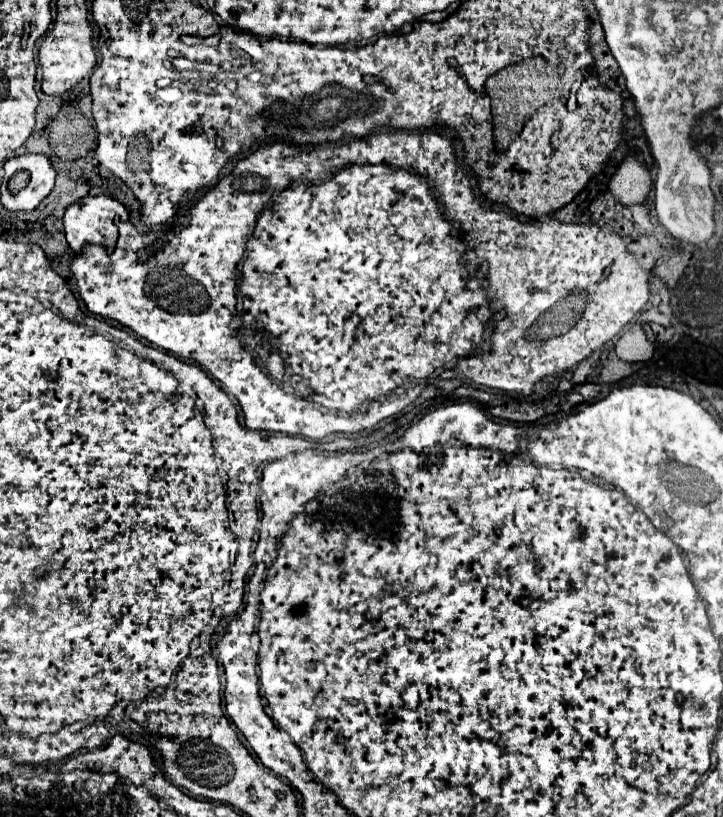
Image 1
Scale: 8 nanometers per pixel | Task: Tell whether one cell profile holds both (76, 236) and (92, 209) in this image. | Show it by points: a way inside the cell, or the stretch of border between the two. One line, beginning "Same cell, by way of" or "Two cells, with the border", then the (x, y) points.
Same cell, by way of (82, 224)

